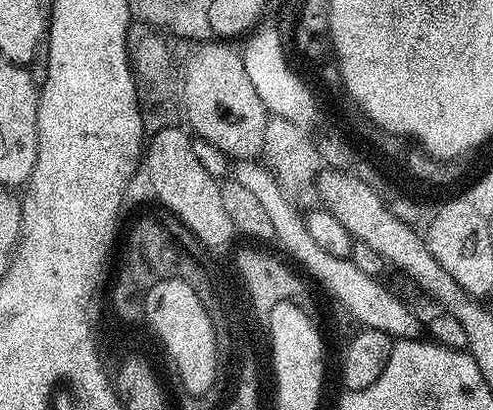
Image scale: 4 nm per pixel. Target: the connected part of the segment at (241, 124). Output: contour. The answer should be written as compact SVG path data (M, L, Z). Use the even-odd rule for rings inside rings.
M207 41L199 47L191 55L191 60L187 63L187 68L182 68L181 71L181 111L185 116L185 123L187 119L186 126L190 128L196 136L204 138L209 141L210 144L215 145L217 149L221 150L230 157L232 160L238 161L240 159L253 159L258 160L260 158L259 154L265 151L265 125L269 116L265 105L261 101L261 97L257 97L257 89L253 89L253 81L249 81L249 73L245 73L245 65L243 64L243 56L238 50L234 51L234 46L228 45L223 41Z

